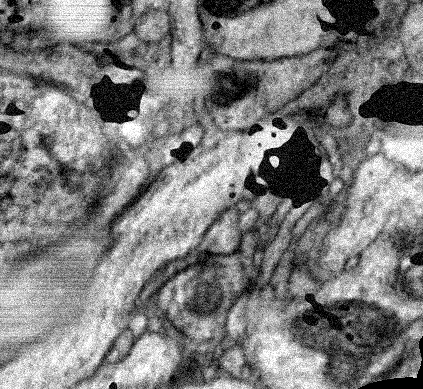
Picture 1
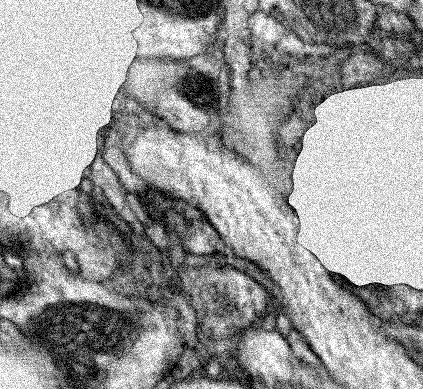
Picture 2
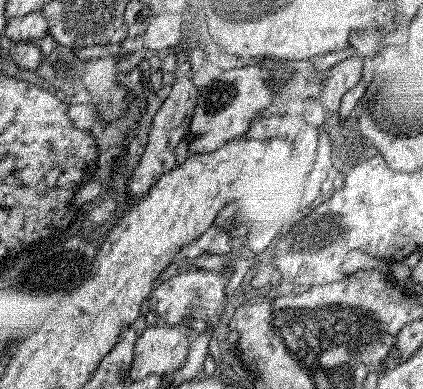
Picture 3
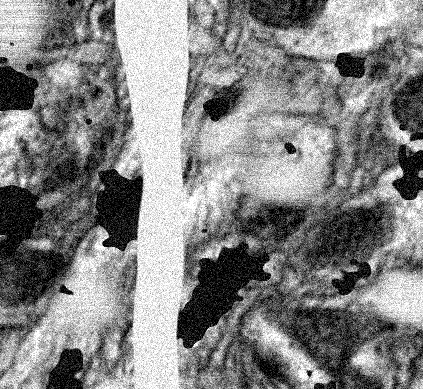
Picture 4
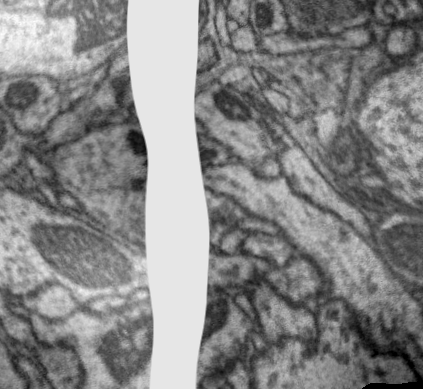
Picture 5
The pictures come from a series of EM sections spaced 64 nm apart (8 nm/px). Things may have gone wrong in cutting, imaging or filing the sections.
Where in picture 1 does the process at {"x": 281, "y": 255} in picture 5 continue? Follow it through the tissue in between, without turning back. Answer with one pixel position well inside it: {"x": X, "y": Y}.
{"x": 221, "y": 238}

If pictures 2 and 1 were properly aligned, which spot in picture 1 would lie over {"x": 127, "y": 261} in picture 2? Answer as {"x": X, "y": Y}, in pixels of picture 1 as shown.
{"x": 295, "y": 261}

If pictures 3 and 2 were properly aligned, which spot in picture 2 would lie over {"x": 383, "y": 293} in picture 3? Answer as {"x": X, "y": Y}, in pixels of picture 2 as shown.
{"x": 39, "y": 293}

